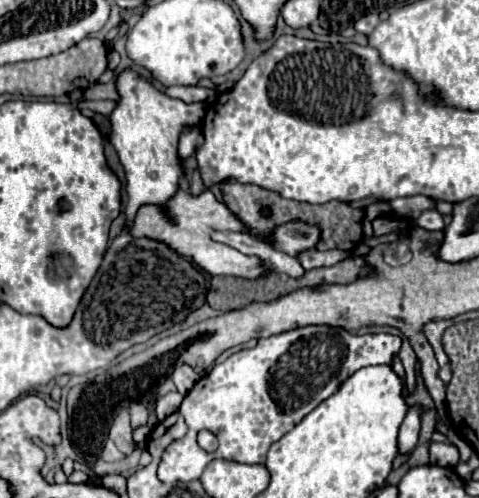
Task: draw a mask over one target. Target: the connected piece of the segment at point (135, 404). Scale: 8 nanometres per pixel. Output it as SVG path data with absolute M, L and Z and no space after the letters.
M133 400L129 405L130 423L132 430L134 431L139 426L143 426L147 423L148 418L148 406L141 400Z

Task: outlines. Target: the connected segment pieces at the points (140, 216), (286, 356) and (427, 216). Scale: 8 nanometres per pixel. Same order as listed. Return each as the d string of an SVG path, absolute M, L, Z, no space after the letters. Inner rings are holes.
M179 190L169 202L167 202L167 210L159 210L159 206L143 206L137 212L135 222L129 226L129 232L135 238L147 236L159 242L167 242L173 250L177 250L181 256L193 260L193 264L197 264L201 270L209 272L209 274L217 274L217 276L239 276L239 278L247 278L247 280L255 280L259 276L267 276L271 272L271 266L261 260L259 256L247 256L237 252L235 248L215 242L211 238L211 232L245 232L251 234L251 230L237 220L237 216L233 216L233 212L229 212L227 204L219 202L211 190L207 190L207 196L191 196L187 190Z
M303 326L261 338L253 350L241 350L225 362L215 364L183 398L179 412L189 430L181 440L165 448L159 464L161 482L197 480L215 458L241 464L265 464L269 446L299 424L321 400L333 396L353 372L377 364L391 366L399 350L401 336L385 332L357 336L333 326ZM203 428L217 436L217 452L209 454L199 448L197 432Z
M427 210L417 218L417 226L425 230L443 230L443 216L437 210Z

